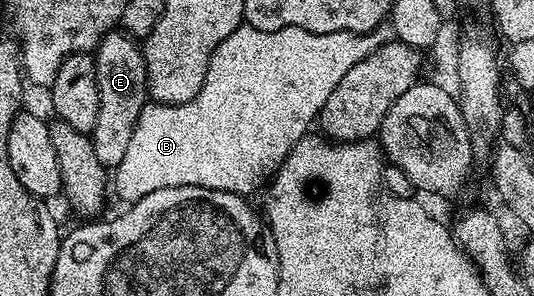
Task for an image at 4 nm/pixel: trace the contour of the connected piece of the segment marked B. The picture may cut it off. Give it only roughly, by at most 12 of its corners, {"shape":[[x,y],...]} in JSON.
{"shape":[[241,23],[145,104],[115,195],[251,197],[392,39]]}

